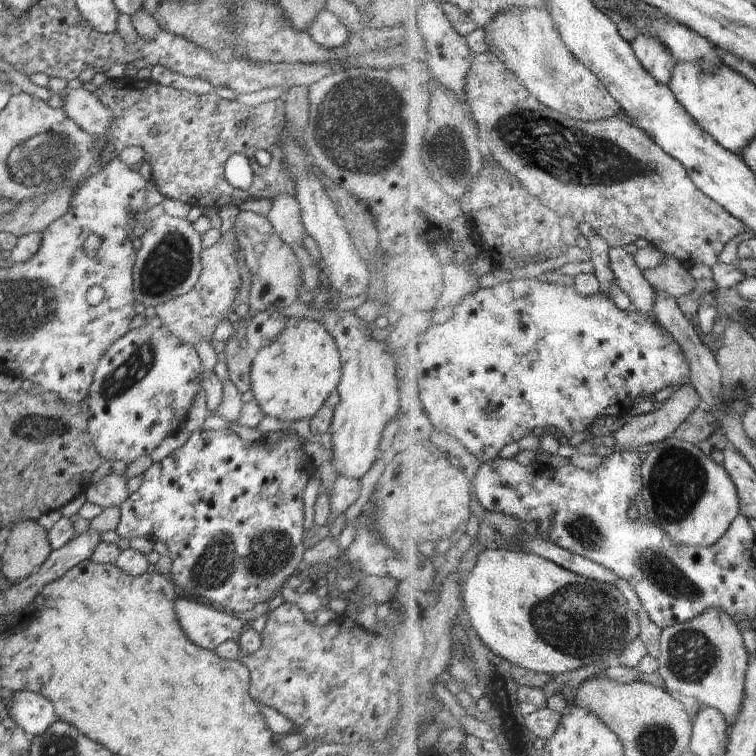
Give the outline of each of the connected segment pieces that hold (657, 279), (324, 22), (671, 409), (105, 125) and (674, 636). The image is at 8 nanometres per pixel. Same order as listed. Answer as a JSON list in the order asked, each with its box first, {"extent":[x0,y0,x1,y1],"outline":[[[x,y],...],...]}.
[{"extent":[642,256,697,299],"outline":[[[668,256],[662,266],[642,272],[659,292],[668,292],[677,299],[691,294],[697,288],[689,266],[674,256]]]},{"extent":[306,10,349,49],"outline":[[[320,10],[310,26],[306,28],[306,34],[322,48],[334,49],[346,44],[349,38],[349,30],[340,22],[340,19],[328,10]]]},{"extent":[615,383,702,451],"outline":[[[690,383],[678,389],[672,396],[660,404],[660,409],[643,413],[633,417],[632,421],[626,423],[615,433],[618,451],[636,451],[648,444],[657,444],[668,440],[674,436],[680,425],[702,404],[702,396],[698,390]]]},{"extent":[62,88,114,137],"outline":[[[80,88],[63,90],[66,96],[63,98],[65,103],[62,112],[75,122],[82,130],[91,135],[100,137],[112,126],[114,114],[107,106],[104,106],[95,93]]]},{"extent":[659,608,751,727],"outline":[[[712,608],[690,622],[665,627],[660,661],[659,673],[669,692],[680,692],[683,697],[696,698],[706,707],[718,708],[726,716],[730,727],[738,722],[747,695],[751,653],[745,633],[728,612],[722,608]]]}]

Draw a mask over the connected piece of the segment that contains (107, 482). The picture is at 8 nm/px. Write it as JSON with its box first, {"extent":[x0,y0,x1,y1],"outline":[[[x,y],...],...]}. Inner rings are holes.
{"extent":[86,473,128,509],"outline":[[[111,473],[106,475],[96,483],[91,483],[86,489],[86,502],[106,509],[111,506],[120,506],[128,498],[127,479],[125,475]]]}

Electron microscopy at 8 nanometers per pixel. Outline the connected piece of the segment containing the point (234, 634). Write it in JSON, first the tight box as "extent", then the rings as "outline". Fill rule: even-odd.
{"extent":[174,591,247,651],"outline":[[[180,591],[174,598],[174,612],[184,634],[198,646],[213,651],[228,641],[238,641],[247,624],[228,612],[216,610],[194,599],[189,600]]]}

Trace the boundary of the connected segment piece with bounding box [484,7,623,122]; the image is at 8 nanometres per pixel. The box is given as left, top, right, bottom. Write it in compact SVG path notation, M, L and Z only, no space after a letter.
M548 7L543 8L508 8L500 12L492 22L484 28L490 51L499 56L521 78L523 83L531 89L532 94L542 102L558 112L568 114L574 120L598 122L598 120L616 116L623 105L610 92L608 86L587 65L580 61L575 53L568 48L562 38L562 32Z

